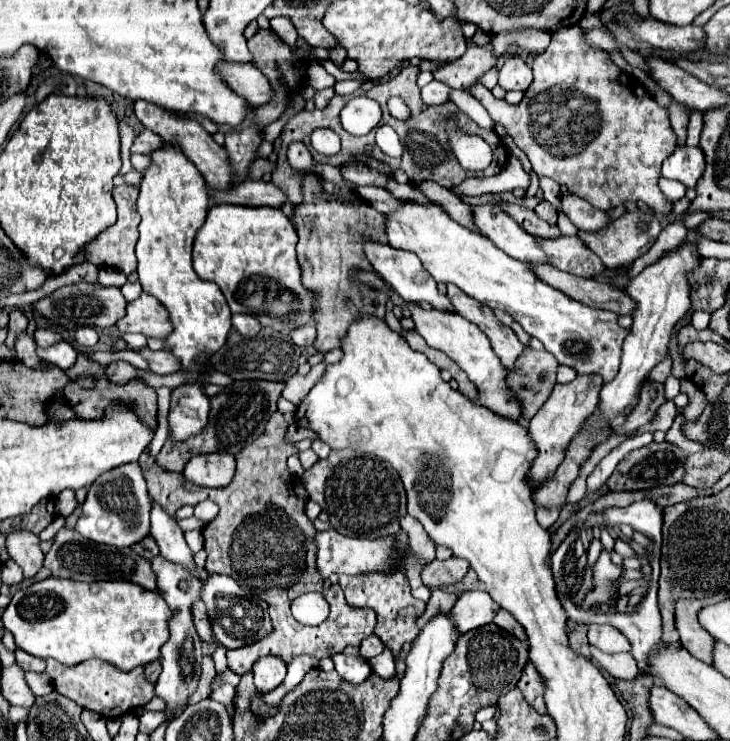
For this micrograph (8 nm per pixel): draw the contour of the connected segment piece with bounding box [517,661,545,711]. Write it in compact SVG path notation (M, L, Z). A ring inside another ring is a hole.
M527 661L527 667L523 669L523 675L521 675L517 687L521 689L523 697L537 711L545 711L545 703L543 703L543 677L535 671L535 665L531 661Z

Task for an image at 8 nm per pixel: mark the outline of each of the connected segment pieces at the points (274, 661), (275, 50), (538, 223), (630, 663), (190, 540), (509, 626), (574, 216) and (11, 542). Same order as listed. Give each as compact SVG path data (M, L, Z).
M261 657L253 667L253 681L261 693L277 689L285 679L285 663L279 657Z
M259 29L257 35L253 35L249 41L247 41L247 47L253 55L253 65L263 71L263 75L267 75L271 87L273 87L273 99L269 99L265 105L259 105L259 107L249 107L249 111L255 115L255 123L265 127L273 121L277 121L285 109L289 107L289 101L293 95L299 95L301 89L307 85L307 71L309 67L305 63L301 63L297 57L295 57L295 51L273 31L273 29Z
M501 199L501 201L497 201L497 207L503 207L503 211L507 211L507 215L511 215L511 219L515 219L515 221L517 221L527 233L531 233L531 235L549 237L549 239L561 235L561 231L559 231L557 225L553 227L553 225L545 223L543 219L539 219L539 217L535 215L535 211L523 207L523 205L509 203L509 201L503 201L503 199Z
M589 647L589 651L591 651L591 659L595 659L595 663L599 667L603 667L609 675L613 675L617 679L633 679L639 673L637 663L631 653L607 655L607 653L599 651L597 647Z
M200 530L185 531L184 537L193 553L197 553L197 551L203 549L203 535L201 535Z
M499 609L499 613L495 615L495 619L493 619L493 623L497 625L497 627L501 627L501 629L505 629L505 631L509 631L509 633L513 633L519 641L527 641L527 635L525 635L525 631L523 631L523 627L519 625L519 621L515 621L515 617L509 613L509 611L503 611L503 609Z
M573 193L561 197L561 209L569 217L569 221L579 231L585 231L585 233L601 231L603 227L607 227L611 223L611 219L609 219L607 213L591 207L589 203L585 203L585 199L579 199Z
M13 531L7 535L7 553L23 569L23 577L33 577L43 563L39 537L29 531Z

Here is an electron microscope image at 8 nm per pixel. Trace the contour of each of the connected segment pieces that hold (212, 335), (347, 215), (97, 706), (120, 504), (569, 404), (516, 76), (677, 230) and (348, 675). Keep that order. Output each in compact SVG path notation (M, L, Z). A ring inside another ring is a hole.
M165 145L163 149L151 153L151 159L153 163L143 175L139 187L141 193L137 199L137 211L141 215L137 273L143 291L157 297L169 311L173 331L165 339L151 337L147 343L149 347L169 349L179 359L181 371L185 373L211 373L211 367L207 367L207 357L219 351L219 347L227 341L231 331L231 311L219 287L199 279L191 263L193 239L203 227L209 209L205 179L177 147Z
M307 173L301 179L301 191L303 191L303 203L293 207L293 225L299 233L299 243L297 243L297 255L299 255L299 263L303 269L303 283L313 289L317 293L317 305L315 305L315 323L317 323L317 339L315 339L315 349L321 353L333 351L337 347L341 347L341 339L347 333L349 325L353 323L353 319L363 317L363 315L375 315L375 317L385 317L385 303L387 303L387 295L385 293L377 293L371 291L365 285L351 285L349 283L349 271L351 269L367 269L373 271L369 267L369 261L363 253L363 237L371 237L373 241L379 243L387 243L387 235L385 235L385 227L383 221L385 217L375 211L367 201L363 201L355 191L347 189L347 187L337 187L331 181L323 181L323 177Z
M47 659L45 663L47 663L45 673L53 679L57 693L73 699L83 709L95 711L107 719L123 717L125 713L129 713L137 707L145 707L153 699L153 685L145 679L143 667L137 667L133 671L123 673L117 667L113 667L105 661L99 661L99 659L91 659L91 661L79 663L75 667L61 665L55 659Z
M137 461L127 463L95 479L95 483L87 491L83 511L77 519L75 529L93 543L103 543L103 545L113 545L113 547L131 547L133 543L139 543L141 539L149 535L151 507L153 507L153 501L147 493L139 463Z
M577 375L571 383L565 383L565 385L557 383L549 399L541 407L541 411L529 421L529 427L527 427L529 435L539 449L539 457L533 461L531 471L529 471L529 481L533 487L539 487L559 467L559 463L563 461L563 453L569 441L573 439L575 431L579 431L583 421L595 411L601 385L603 385L603 379L599 379L597 375Z
M511 55L505 59L501 71L499 71L499 85L509 91L509 89L519 89L525 91L533 81L531 69L519 55Z
M677 221L677 223L669 223L669 225L661 231L661 235L657 237L655 245L653 245L645 255L641 255L633 265L627 267L625 273L629 275L629 279L633 279L635 275L639 275L643 267L655 263L655 259L659 259L659 255L663 255L667 249L677 247L679 241L683 241L685 237L687 237L687 227L685 227L683 223L679 223L679 221Z
M339 653L339 655L333 655L333 663L335 663L337 673L339 673L343 679L351 681L351 683L365 681L365 679L371 675L371 667L369 667L369 663L367 663L363 657Z

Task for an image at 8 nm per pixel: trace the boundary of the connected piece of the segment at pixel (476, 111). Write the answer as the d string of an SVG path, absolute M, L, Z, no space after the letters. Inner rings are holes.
M451 91L449 93L449 101L455 101L457 107L469 115L481 129L489 129L489 131L495 131L495 123L491 121L489 113L485 111L485 107L475 99L471 97L467 91Z

